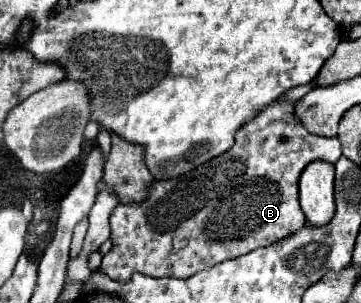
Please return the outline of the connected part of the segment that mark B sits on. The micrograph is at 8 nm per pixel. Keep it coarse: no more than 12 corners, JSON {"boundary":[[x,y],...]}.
{"boundary":[[294,103],[110,215],[98,271],[188,279],[302,229]]}

